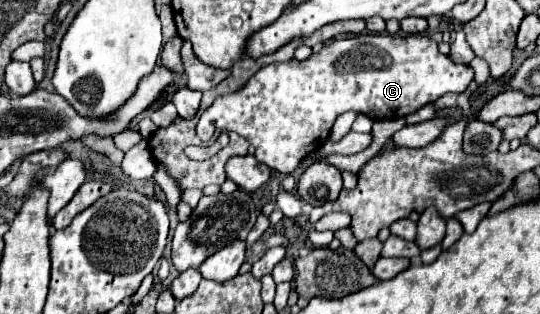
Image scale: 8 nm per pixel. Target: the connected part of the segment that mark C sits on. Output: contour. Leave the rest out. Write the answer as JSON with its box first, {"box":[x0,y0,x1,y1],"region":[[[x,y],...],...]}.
{"box":[197,34,473,174],"region":[[[357,34],[353,38],[329,40],[321,52],[311,54],[307,60],[289,60],[281,64],[269,64],[261,68],[245,88],[219,96],[211,108],[207,108],[197,124],[197,136],[207,142],[213,132],[237,132],[247,138],[255,148],[255,158],[275,168],[281,174],[293,174],[299,160],[309,152],[315,152],[329,138],[331,126],[343,112],[361,112],[373,120],[405,118],[425,104],[435,102],[447,92],[463,92],[473,80],[473,70],[465,64],[455,64],[449,56],[441,54],[437,42],[427,36],[415,34]]]}

